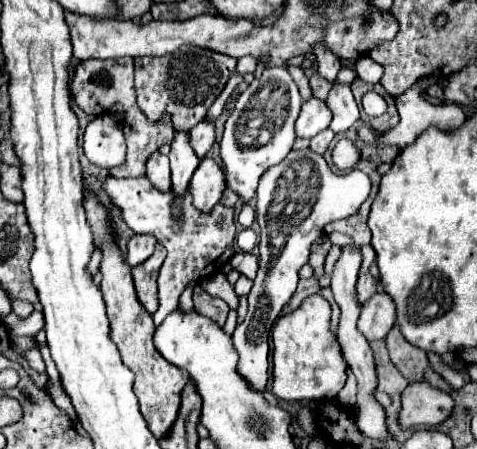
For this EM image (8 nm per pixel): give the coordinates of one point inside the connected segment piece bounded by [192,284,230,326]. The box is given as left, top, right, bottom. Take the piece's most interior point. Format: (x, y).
(214, 308)

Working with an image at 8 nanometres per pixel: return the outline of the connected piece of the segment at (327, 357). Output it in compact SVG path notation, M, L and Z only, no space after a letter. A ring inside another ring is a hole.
M308 296L298 310L276 320L272 328L272 392L280 400L330 400L346 382L346 362L330 332L330 304L324 296Z

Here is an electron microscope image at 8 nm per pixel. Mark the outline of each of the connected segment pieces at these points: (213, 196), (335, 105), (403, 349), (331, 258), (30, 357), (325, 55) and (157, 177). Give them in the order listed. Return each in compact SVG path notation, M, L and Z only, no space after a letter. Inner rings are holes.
M210 156L202 158L190 180L190 192L194 198L194 206L202 212L212 210L214 204L220 202L224 188L226 188L226 176L220 164Z
M344 84L334 86L334 90L330 90L330 94L326 98L326 104L334 114L334 118L330 122L330 128L334 132L346 132L348 126L352 126L360 120L360 112L358 112L356 100L350 92L350 86L344 86Z
M394 326L386 336L386 348L388 348L390 360L394 362L394 366L398 366L398 372L408 380L408 384L420 382L424 376L424 370L432 368L426 352L410 346L404 340L398 326Z
M332 245L331 249L329 250L326 256L325 263L324 263L324 271L326 275L328 275L329 277L332 274L334 264L340 257L340 254L341 254L341 248L337 245Z
M34 348L34 350L26 352L26 356L24 356L24 358L28 360L30 368L34 368L36 372L46 372L46 366L44 366L44 360L42 360L42 356L40 356L40 350L38 350L38 348Z
M320 43L314 46L312 53L316 56L318 74L333 82L342 67L340 58L334 55L331 50L328 50L324 44Z
M154 152L148 162L146 162L146 176L150 178L150 182L162 190L162 192L170 192L172 190L172 182L170 182L170 166L168 166L168 158L160 152Z

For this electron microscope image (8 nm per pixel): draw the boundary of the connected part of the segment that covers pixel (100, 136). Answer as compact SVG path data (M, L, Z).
M100 114L96 116L84 132L84 154L86 158L104 168L120 166L126 156L126 142L124 142L124 132L118 120L110 114Z

